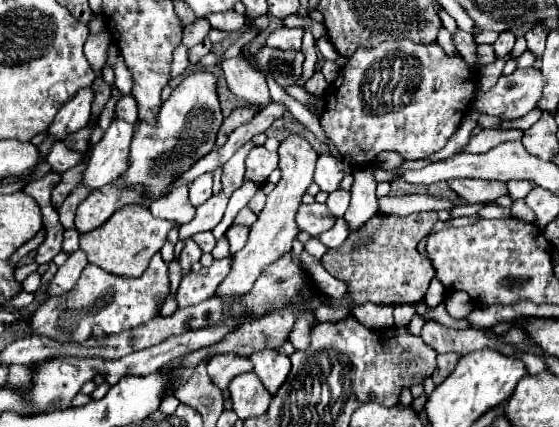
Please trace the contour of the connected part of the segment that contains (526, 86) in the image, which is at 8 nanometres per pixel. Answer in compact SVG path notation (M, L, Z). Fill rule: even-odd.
M517 68L509 76L499 76L491 90L477 92L471 106L483 114L513 120L531 112L539 96L543 96L543 72L537 68Z

